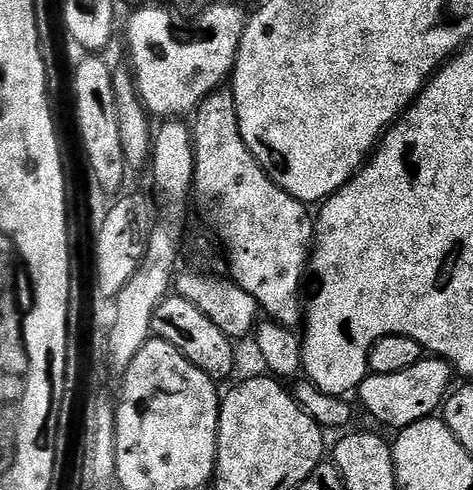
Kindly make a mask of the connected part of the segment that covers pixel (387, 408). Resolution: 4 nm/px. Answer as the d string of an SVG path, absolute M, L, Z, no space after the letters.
M425 356L418 364L405 368L403 372L389 374L369 373L362 380L358 391L364 410L376 422L389 426L392 432L406 429L410 424L418 424L424 418L433 417L443 407L444 399L453 389L454 371L444 358Z

